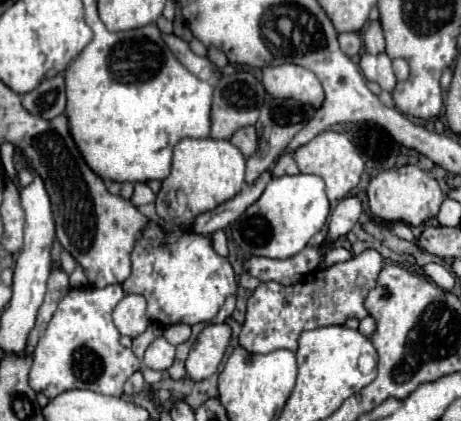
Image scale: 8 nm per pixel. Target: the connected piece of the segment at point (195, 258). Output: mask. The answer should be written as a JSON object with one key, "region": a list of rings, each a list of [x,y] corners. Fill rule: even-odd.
{"region":[[[150,222],[150,226],[144,230],[140,242],[134,246],[132,274],[128,280],[122,282],[122,288],[126,294],[144,294],[146,296],[150,320],[160,322],[162,326],[170,326],[170,324],[194,326],[200,322],[214,320],[214,316],[218,314],[224,300],[228,296],[236,294],[238,284],[236,284],[230,262],[212,250],[210,238],[200,236],[200,234],[186,234],[180,228],[172,228],[170,232],[164,232],[158,224]]]}

